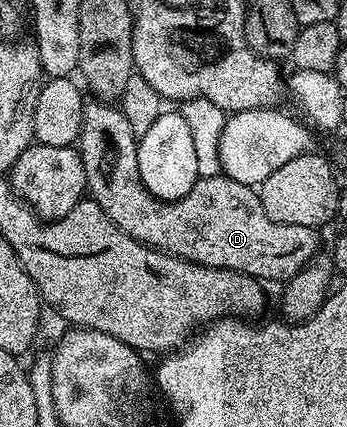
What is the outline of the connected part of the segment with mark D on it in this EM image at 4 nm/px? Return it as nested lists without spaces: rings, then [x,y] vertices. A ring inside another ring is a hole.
[[[99,100],[89,101],[85,105],[78,149],[88,181],[87,193],[91,201],[97,202],[102,212],[110,216],[110,220],[119,230],[126,232],[143,246],[151,246],[152,249],[165,254],[174,254],[194,264],[226,268],[248,274],[252,278],[259,278],[265,283],[279,282],[279,284],[286,283],[317,257],[315,255],[317,231],[313,227],[282,224],[278,220],[270,220],[270,216],[266,216],[266,208],[262,208],[259,193],[251,186],[238,184],[238,180],[228,178],[222,172],[200,177],[194,188],[190,188],[188,195],[176,202],[164,202],[156,198],[146,188],[138,172],[137,141],[138,135],[130,128],[130,122],[120,111],[119,105]]]

